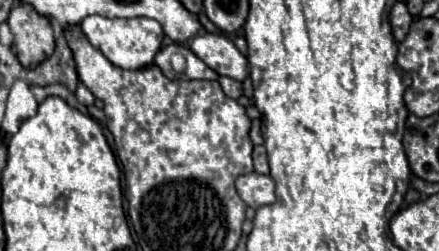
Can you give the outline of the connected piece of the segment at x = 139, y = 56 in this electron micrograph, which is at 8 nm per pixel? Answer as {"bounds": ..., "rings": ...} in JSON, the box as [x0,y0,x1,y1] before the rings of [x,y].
{"bounds":[80,16,162,70],"rings":[[[86,16],[80,24],[86,40],[98,48],[114,66],[124,70],[138,70],[152,64],[152,58],[162,46],[162,26],[150,18],[102,18],[102,16]]]}

